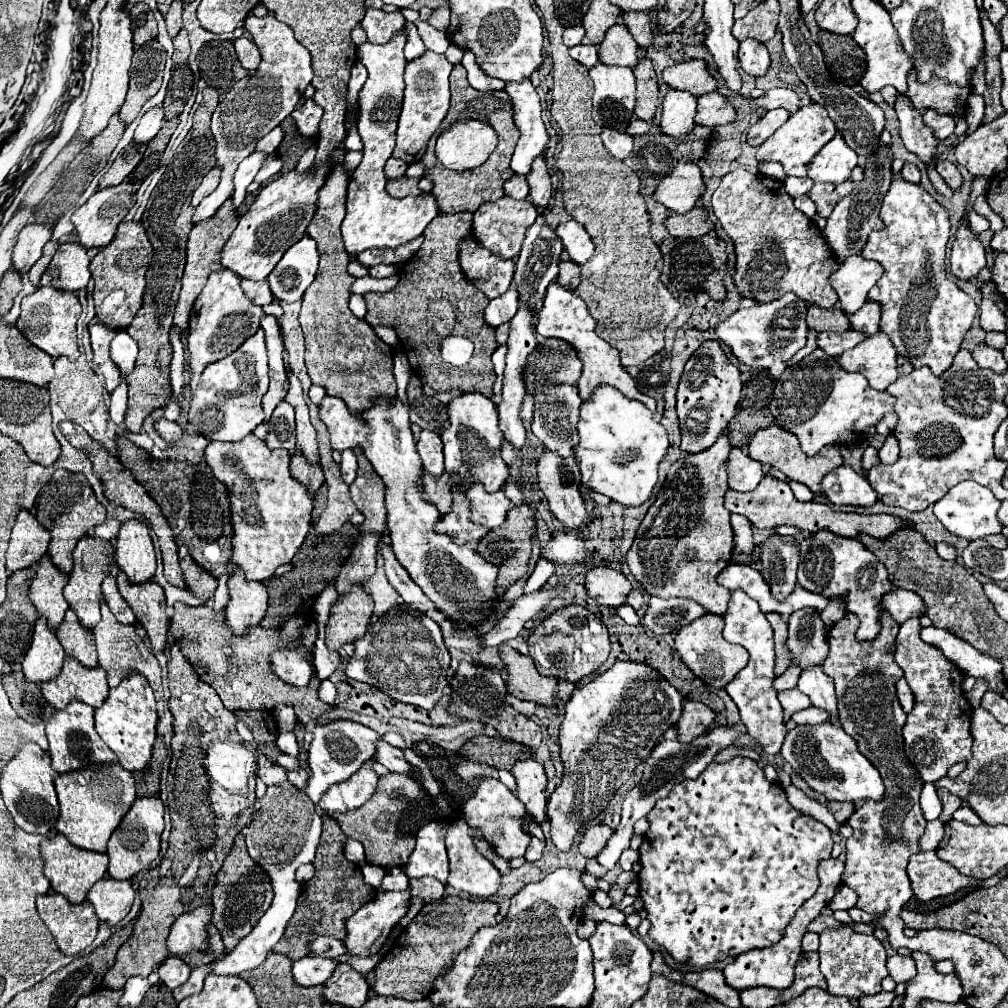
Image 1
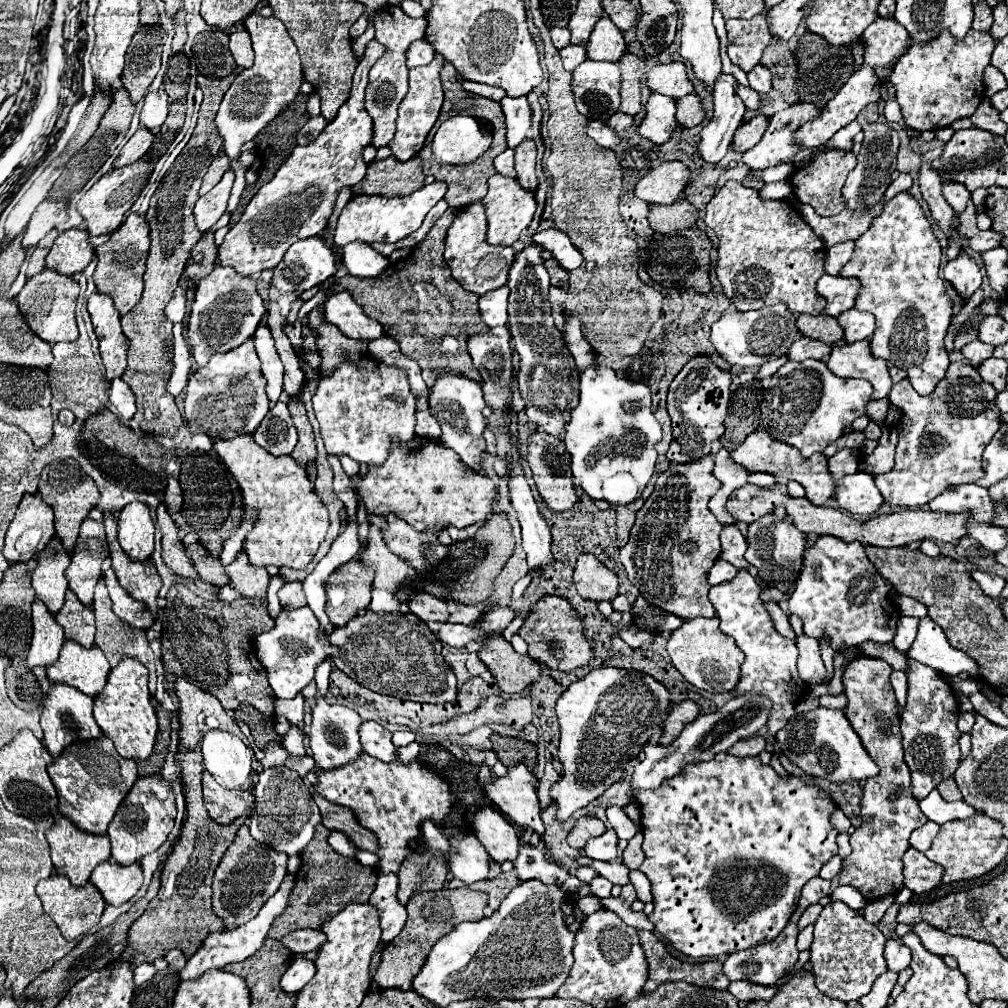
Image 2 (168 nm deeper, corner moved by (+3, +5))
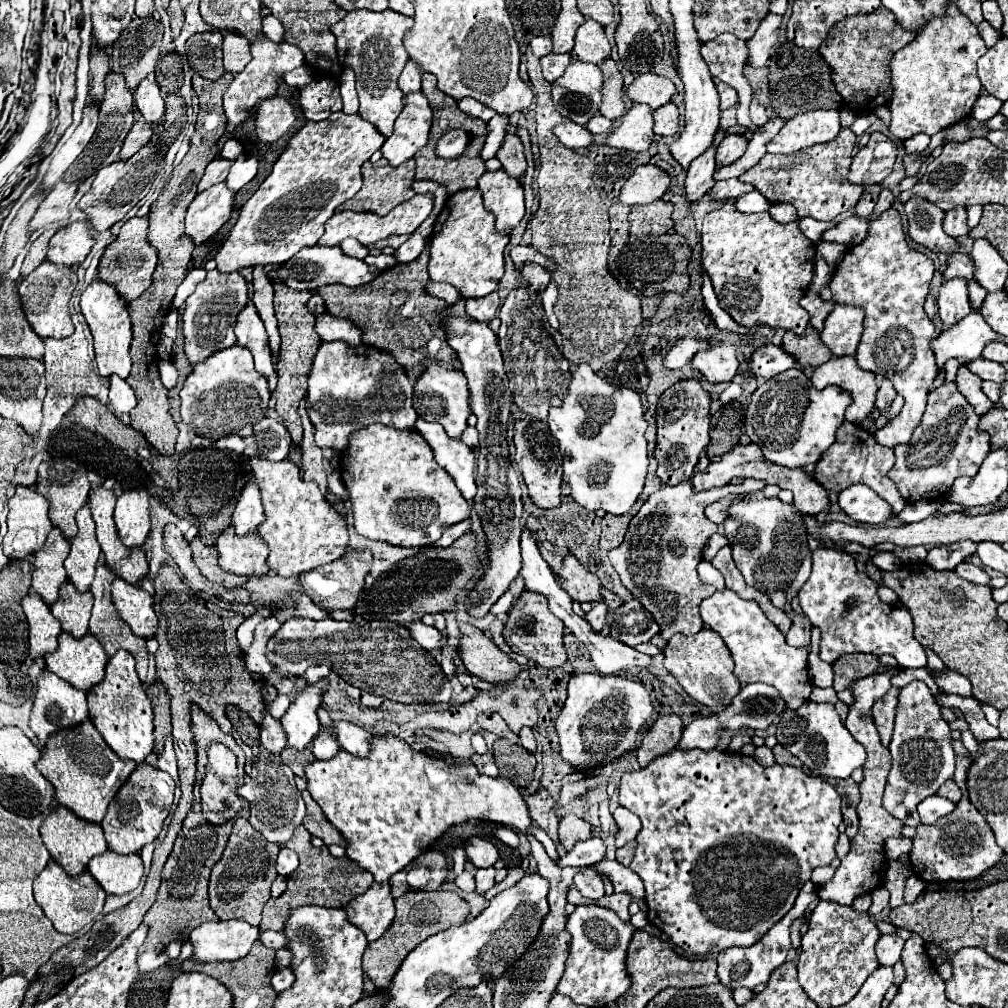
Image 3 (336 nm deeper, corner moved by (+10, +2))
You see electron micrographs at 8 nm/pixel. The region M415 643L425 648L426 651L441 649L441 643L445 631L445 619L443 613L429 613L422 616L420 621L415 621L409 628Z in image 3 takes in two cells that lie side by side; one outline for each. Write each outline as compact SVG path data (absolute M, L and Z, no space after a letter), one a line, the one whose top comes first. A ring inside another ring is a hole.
M429 613L429 615L422 616L422 624L427 624L438 628L440 631L445 631L445 619L443 613Z
M415 621L409 629L411 636L415 639L415 643L425 648L426 651L430 652L431 650L439 650L442 648L441 643L444 632L438 630L438 628Z

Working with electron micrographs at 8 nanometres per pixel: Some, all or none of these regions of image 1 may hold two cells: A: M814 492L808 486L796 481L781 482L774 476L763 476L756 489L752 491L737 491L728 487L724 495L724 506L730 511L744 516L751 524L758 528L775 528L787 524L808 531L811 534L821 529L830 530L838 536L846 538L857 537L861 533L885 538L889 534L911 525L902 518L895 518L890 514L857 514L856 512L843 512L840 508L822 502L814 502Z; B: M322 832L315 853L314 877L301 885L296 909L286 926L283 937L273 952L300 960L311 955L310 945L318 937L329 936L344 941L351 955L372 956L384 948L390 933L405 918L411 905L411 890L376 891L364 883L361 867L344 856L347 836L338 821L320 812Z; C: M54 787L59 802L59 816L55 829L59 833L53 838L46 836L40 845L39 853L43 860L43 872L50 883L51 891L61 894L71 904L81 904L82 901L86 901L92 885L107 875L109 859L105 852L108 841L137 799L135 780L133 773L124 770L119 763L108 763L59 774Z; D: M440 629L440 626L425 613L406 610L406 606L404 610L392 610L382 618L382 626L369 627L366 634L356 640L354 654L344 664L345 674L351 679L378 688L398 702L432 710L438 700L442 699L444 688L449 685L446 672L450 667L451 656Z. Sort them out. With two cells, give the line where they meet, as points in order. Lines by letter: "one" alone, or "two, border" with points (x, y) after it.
A: two, border (789, 481), (789, 488), (796, 498), (813, 500)
B: two, border (377, 891), (373, 898), (364, 903), (345, 921), (346, 934), (343, 940)
C: two, border (58, 833), (61, 833), (71, 843), (82, 849), (104, 853)
D: one

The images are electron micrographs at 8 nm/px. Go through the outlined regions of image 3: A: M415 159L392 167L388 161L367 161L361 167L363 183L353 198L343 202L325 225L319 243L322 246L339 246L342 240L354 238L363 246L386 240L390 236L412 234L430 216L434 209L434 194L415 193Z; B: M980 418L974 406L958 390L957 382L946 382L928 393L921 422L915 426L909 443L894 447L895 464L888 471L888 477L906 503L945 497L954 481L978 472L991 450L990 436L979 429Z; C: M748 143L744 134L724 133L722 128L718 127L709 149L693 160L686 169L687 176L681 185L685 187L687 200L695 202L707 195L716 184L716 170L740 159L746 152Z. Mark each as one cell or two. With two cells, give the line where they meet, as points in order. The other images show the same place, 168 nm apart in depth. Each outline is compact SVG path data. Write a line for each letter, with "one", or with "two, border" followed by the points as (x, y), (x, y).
A: two, border (415, 195), (398, 203), (383, 215), (371, 211), (338, 210)
B: one
C: two, border (724, 133), (719, 139), (715, 150), (714, 159), (717, 168)

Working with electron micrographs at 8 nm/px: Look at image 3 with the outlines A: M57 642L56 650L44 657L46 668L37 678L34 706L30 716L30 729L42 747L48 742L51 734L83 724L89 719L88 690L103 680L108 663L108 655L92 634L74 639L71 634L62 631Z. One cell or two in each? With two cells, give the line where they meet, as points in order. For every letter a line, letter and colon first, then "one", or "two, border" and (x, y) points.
A: two, border (44, 669), (53, 672), (71, 686), (81, 689), (86, 693)

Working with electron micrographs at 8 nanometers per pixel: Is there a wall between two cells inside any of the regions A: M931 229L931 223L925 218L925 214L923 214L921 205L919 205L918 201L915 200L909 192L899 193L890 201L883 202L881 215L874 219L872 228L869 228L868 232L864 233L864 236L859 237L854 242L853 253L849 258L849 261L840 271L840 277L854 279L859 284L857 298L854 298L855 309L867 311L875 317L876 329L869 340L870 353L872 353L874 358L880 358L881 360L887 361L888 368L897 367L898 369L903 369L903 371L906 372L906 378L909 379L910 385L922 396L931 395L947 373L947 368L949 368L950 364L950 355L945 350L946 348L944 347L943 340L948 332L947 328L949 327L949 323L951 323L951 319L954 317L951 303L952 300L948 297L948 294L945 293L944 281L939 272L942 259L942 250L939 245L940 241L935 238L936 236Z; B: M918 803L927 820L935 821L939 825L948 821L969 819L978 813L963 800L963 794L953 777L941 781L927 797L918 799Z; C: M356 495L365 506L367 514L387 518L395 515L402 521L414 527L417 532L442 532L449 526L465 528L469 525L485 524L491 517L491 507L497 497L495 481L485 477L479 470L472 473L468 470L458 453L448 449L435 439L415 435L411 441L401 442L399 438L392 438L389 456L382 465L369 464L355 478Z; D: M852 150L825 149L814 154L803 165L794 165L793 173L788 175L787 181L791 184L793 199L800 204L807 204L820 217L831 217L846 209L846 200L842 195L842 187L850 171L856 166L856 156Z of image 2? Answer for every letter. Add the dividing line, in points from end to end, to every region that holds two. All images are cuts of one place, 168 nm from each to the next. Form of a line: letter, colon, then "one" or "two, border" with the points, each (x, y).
A: one
B: two, border (936, 787), (946, 800), (962, 800)
C: one
D: one

